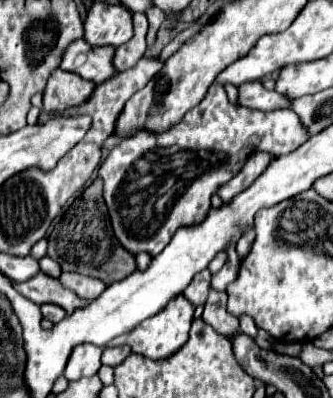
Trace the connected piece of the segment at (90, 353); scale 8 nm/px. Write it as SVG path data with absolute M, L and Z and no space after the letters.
M82 344L76 346L74 352L70 354L70 360L66 364L64 376L68 382L80 380L84 376L94 376L100 370L100 356L102 356L102 348L94 346L94 344Z

